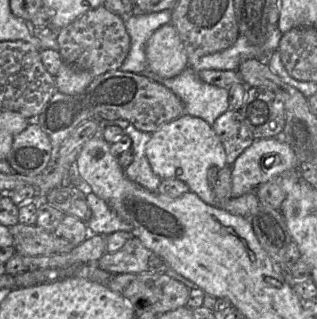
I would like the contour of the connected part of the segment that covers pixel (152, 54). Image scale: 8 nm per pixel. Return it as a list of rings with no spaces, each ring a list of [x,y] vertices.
[[[172,23],[157,29],[146,43],[148,69],[162,78],[181,74],[189,65],[182,40]]]

